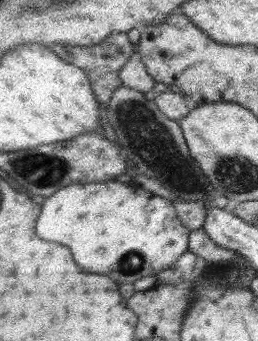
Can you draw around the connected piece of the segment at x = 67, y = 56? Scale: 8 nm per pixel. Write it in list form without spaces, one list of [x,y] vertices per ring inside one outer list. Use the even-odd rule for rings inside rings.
[[[112,32],[103,42],[91,46],[79,46],[67,43],[57,43],[50,46],[61,60],[82,68],[89,77],[93,94],[99,103],[106,104],[112,97],[113,91],[121,86],[119,71],[130,59],[134,52],[134,43],[129,40],[127,33]]]

